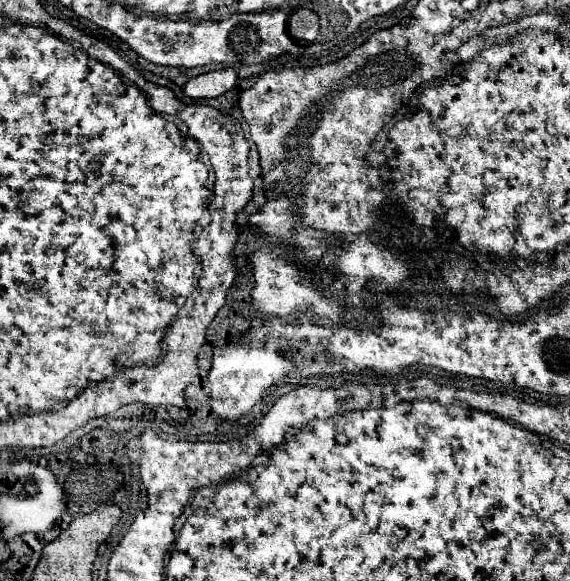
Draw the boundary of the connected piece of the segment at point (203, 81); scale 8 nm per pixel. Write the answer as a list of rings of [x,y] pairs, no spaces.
[[[219,69],[219,71],[209,71],[199,77],[193,77],[187,81],[183,87],[185,95],[191,99],[211,99],[219,97],[227,91],[231,91],[237,85],[237,73],[233,69]]]

